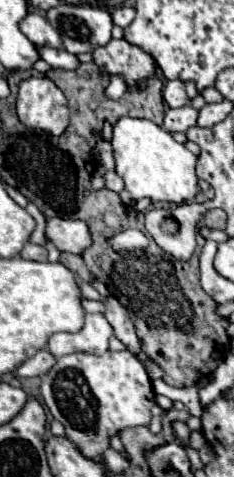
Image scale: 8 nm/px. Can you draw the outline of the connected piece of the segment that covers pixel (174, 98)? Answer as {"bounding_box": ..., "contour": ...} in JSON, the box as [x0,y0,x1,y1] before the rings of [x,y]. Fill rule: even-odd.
{"bounding_box":[163,79,187,107],"contour":[[[175,79],[175,81],[169,81],[163,89],[163,99],[169,107],[183,107],[187,105],[187,93],[185,93],[185,85]]]}

